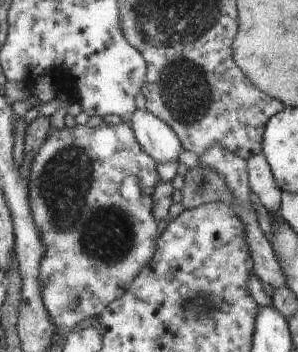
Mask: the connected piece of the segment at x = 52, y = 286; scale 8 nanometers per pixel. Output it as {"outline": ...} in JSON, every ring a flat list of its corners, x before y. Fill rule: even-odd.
{"outline":[[129,122,99,126,61,128,48,135,33,158,27,180,30,208,39,232,44,254,40,261,41,297,56,329,63,333,88,318,99,317,111,302,127,291,131,282,155,255,159,235,152,207,153,194,160,176,156,163,137,143],[135,176,139,180,139,196,125,198,123,182]]}

